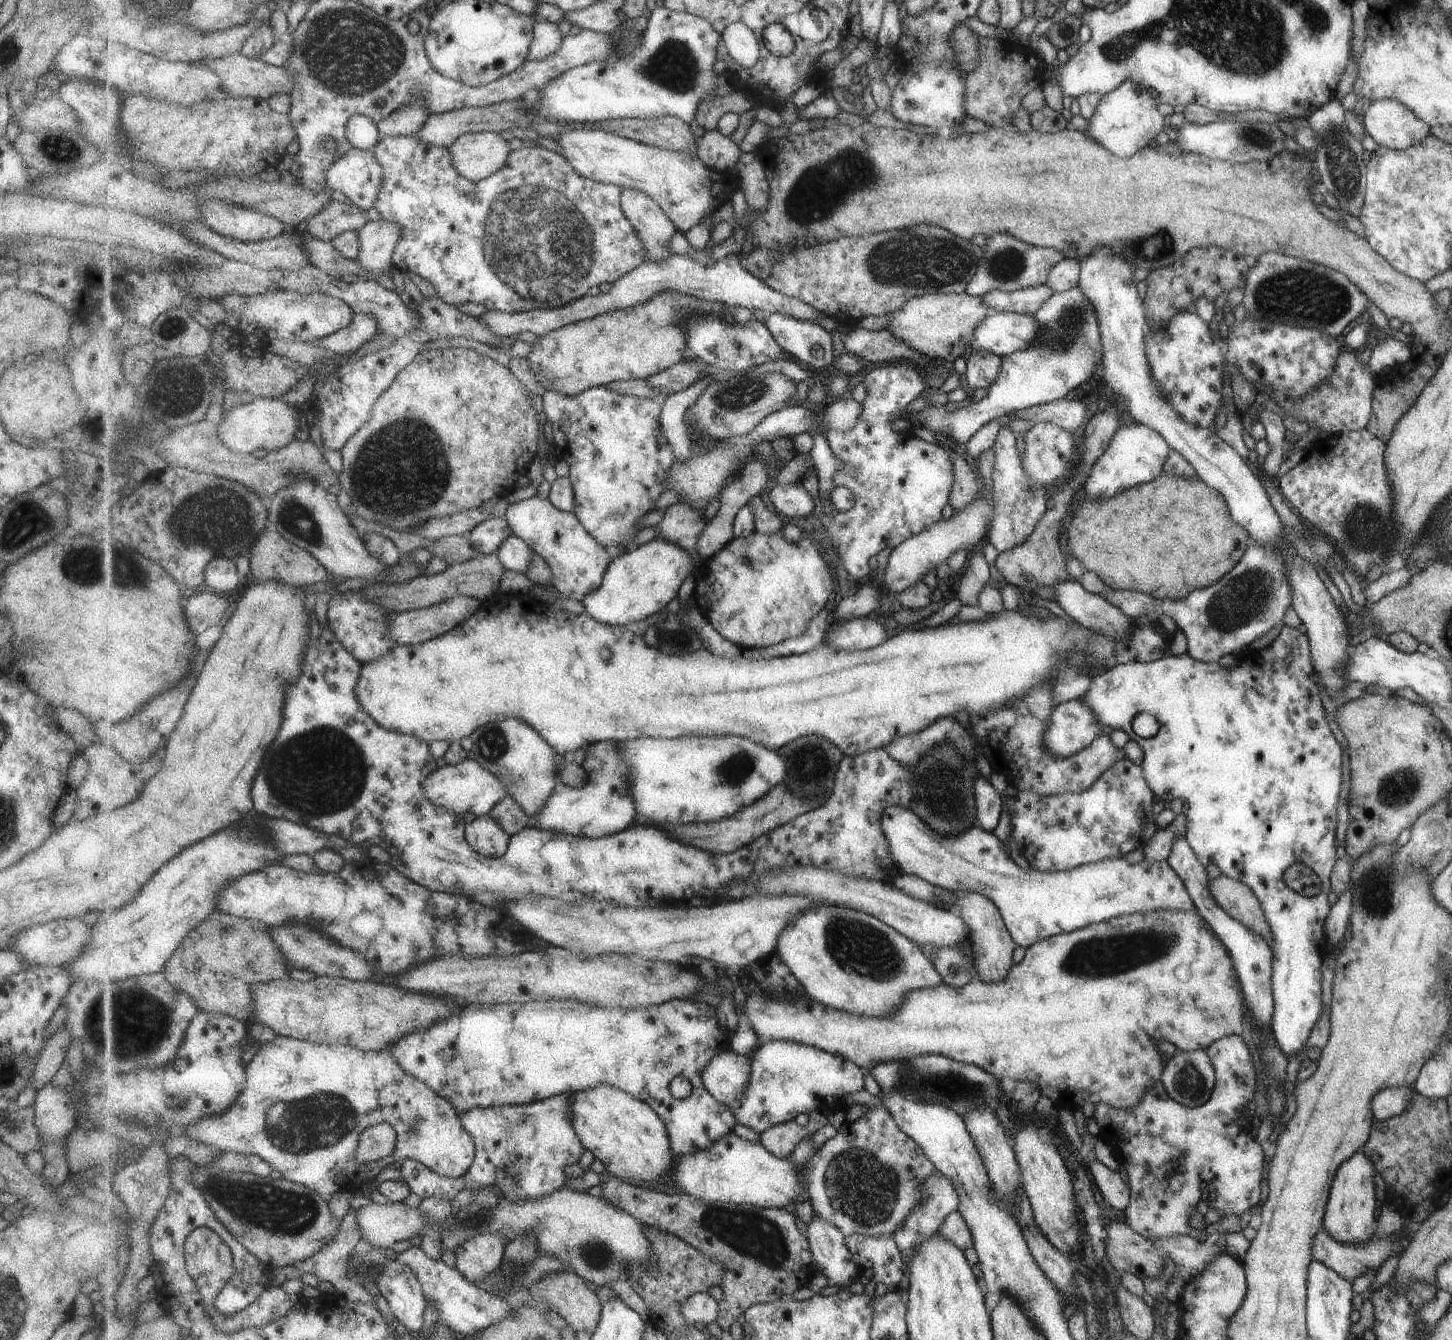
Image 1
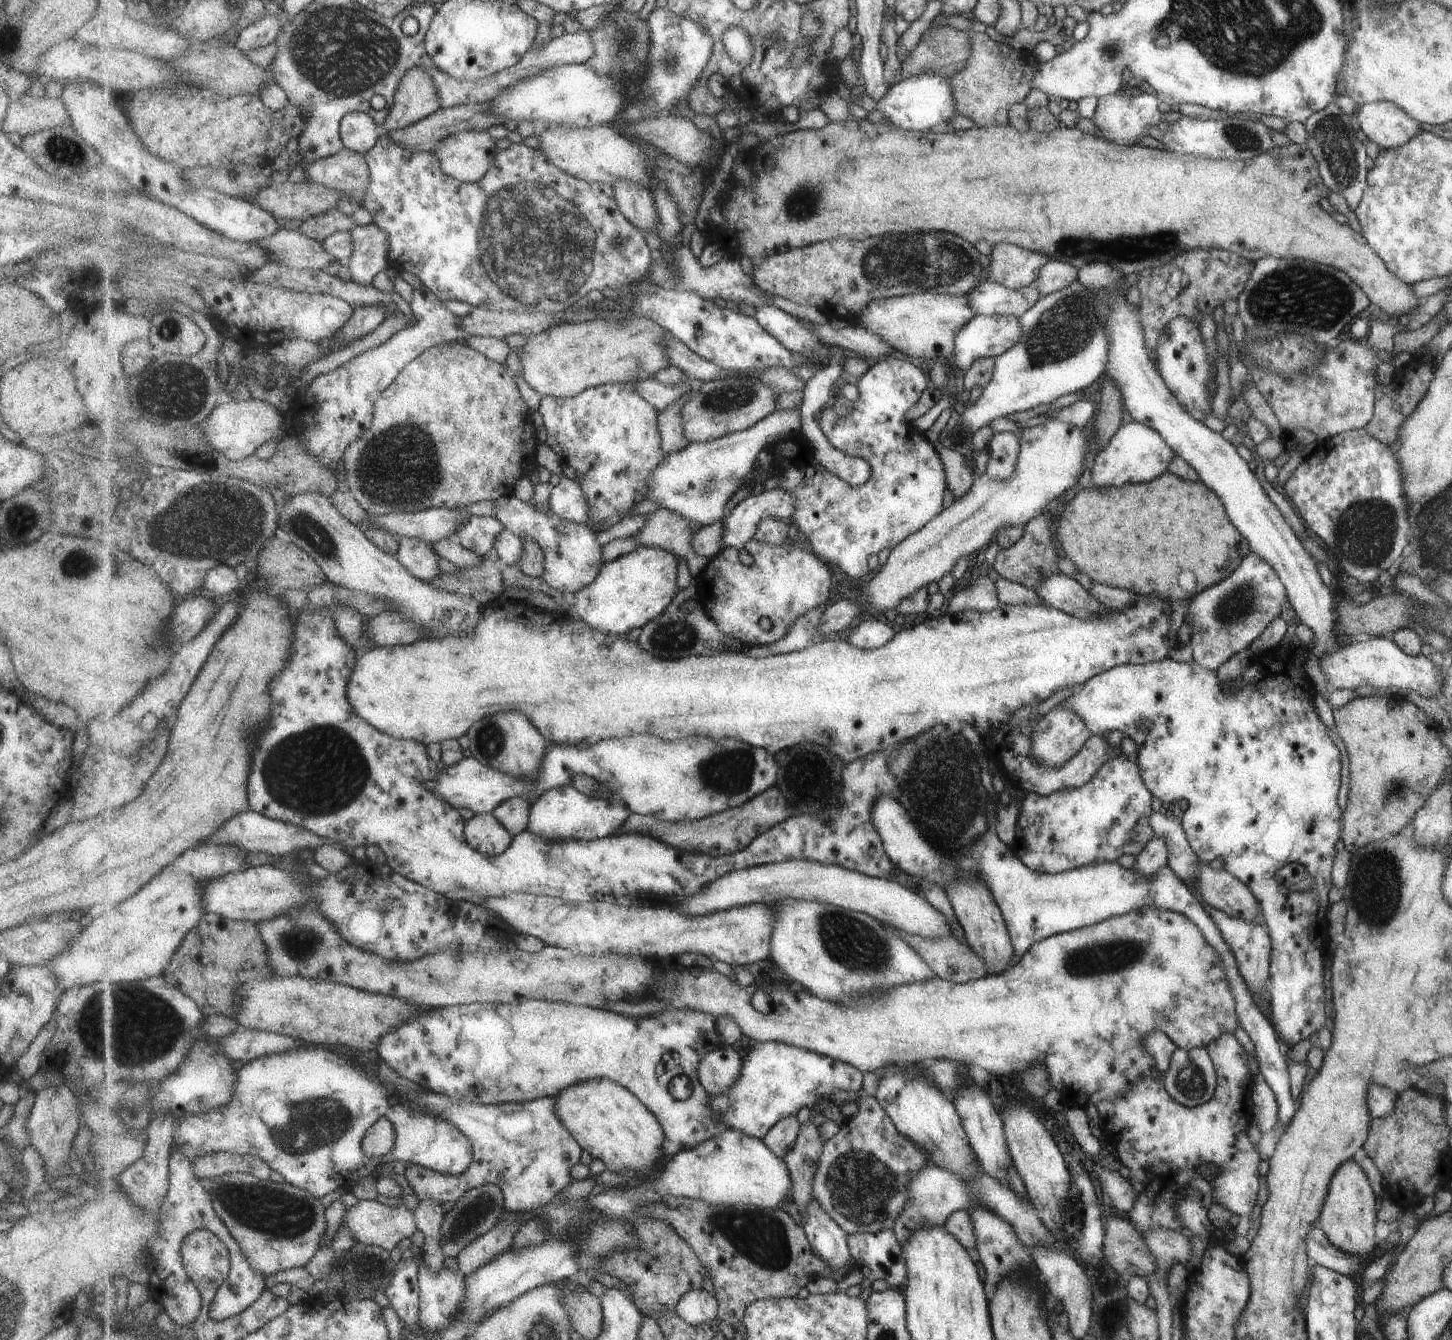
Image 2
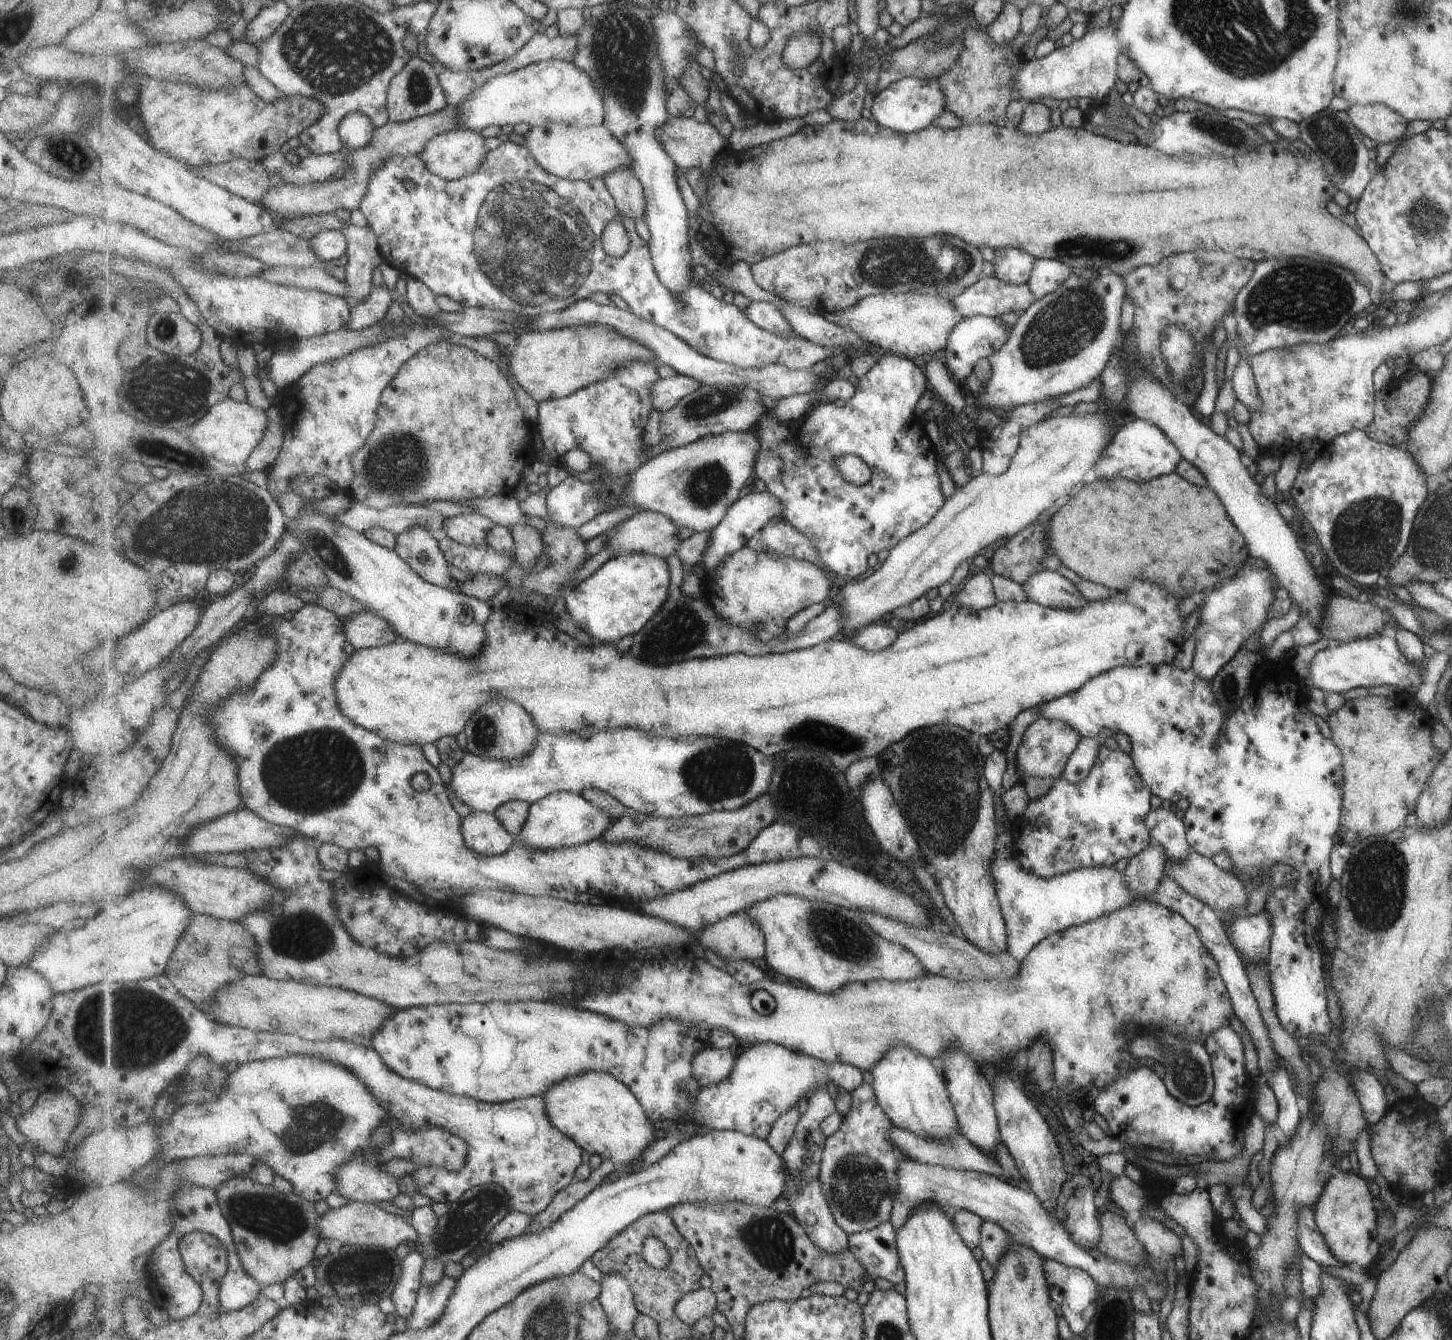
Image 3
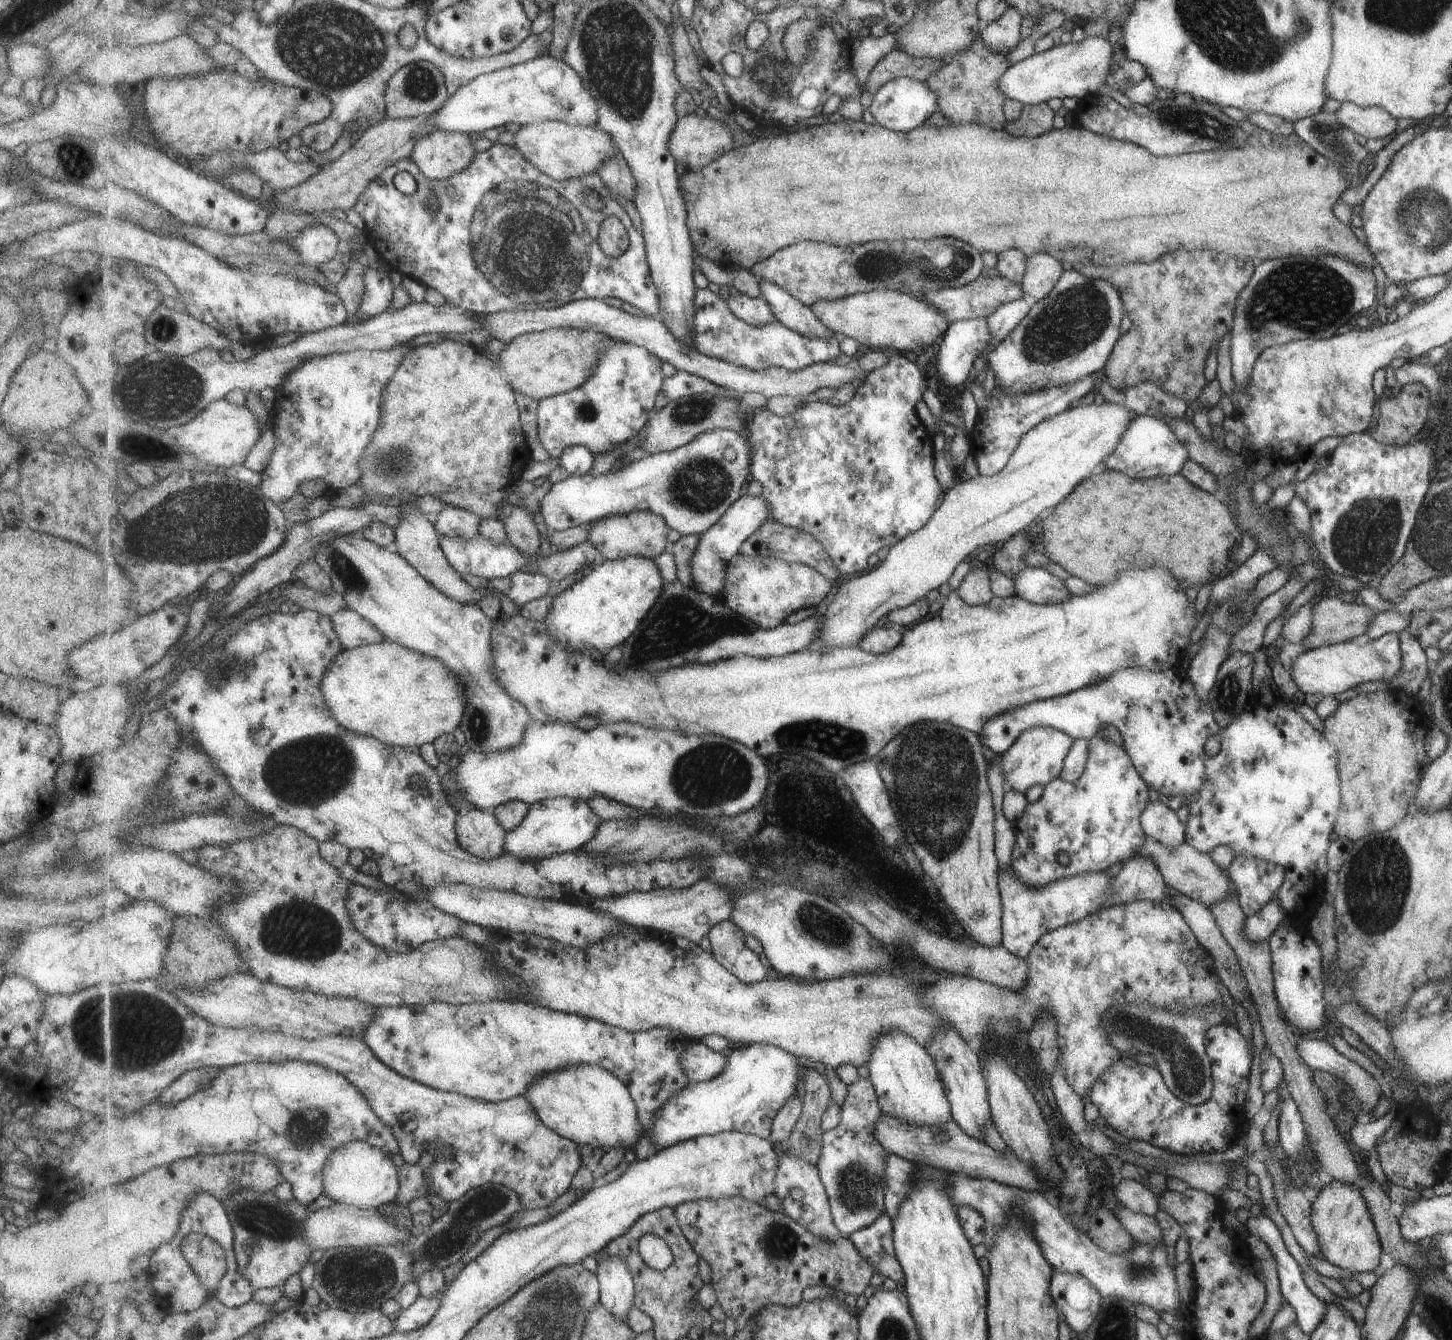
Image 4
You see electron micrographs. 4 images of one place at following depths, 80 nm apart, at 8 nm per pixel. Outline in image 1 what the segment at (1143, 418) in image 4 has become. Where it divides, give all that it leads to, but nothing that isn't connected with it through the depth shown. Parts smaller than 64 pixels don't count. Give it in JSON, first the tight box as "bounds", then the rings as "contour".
{"bounds":[1083,424,1171,498],"contour":[[[1136,424],[1118,428],[1103,454],[1094,462],[1083,490],[1087,498],[1111,498],[1113,494],[1133,486],[1135,482],[1149,482],[1162,474],[1162,466],[1171,448],[1158,432]]]}

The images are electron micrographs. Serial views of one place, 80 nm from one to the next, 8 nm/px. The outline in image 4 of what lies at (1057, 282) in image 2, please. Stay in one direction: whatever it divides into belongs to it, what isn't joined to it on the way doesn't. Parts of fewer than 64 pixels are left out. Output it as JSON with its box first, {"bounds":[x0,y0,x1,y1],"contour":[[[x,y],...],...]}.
{"bounds":[1019,252,1065,301],"contour":[[[1037,252],[1035,256],[1026,256],[1026,271],[1019,286],[1022,288],[1024,298],[1030,301],[1041,300],[1057,282],[1057,278],[1065,269],[1065,264],[1047,256],[1043,252]]]}

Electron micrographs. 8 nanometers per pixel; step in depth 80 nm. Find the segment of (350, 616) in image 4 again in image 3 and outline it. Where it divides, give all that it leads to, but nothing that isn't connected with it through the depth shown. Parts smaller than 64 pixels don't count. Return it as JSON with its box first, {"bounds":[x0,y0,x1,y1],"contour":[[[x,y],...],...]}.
{"bounds":[343,611,403,650],"contour":[[[373,611],[359,613],[349,619],[343,619],[343,622],[345,634],[356,650],[380,647],[403,640],[388,620]]]}

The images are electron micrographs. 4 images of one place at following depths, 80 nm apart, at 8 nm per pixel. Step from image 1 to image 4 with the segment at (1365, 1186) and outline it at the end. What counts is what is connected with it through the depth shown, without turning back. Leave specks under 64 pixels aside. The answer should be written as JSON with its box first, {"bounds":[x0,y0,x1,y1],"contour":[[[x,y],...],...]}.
{"bounds":[1309,1180,1382,1274],"contour":[[[1327,1180],[1317,1194],[1310,1198],[1309,1222],[1317,1236],[1319,1256],[1329,1264],[1350,1274],[1370,1272],[1377,1266],[1382,1246],[1379,1246],[1377,1229],[1367,1212],[1360,1188],[1338,1180]]]}

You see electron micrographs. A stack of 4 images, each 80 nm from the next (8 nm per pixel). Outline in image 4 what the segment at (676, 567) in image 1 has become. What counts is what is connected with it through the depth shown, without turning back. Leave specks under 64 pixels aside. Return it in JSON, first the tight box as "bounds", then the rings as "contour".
{"bounds":[543,556,666,650],"contour":[[[642,556],[606,559],[574,585],[553,596],[543,622],[547,624],[547,632],[567,650],[613,648],[623,644],[641,626],[666,583],[655,560]]]}

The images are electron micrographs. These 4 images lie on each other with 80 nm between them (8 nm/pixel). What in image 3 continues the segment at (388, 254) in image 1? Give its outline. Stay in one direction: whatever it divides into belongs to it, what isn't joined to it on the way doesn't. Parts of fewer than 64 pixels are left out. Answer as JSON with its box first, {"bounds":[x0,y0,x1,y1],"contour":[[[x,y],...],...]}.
{"bounds":[339,223,383,300],"contour":[[[351,223],[339,228],[348,238],[348,260],[346,262],[346,280],[348,294],[365,300],[374,289],[373,272],[381,266],[383,258],[379,254],[378,236],[374,229],[366,226],[359,228]]]}

